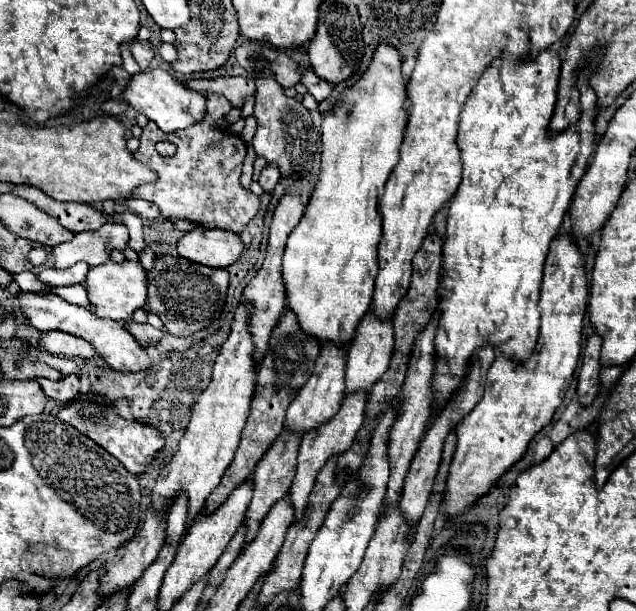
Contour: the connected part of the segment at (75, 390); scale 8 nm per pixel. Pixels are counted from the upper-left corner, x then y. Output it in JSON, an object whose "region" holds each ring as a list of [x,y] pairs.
{"region":[[[74,373],[62,375],[62,379],[58,379],[58,381],[50,381],[50,379],[44,379],[44,377],[38,377],[36,381],[40,383],[42,391],[60,405],[72,401],[80,393],[80,379]]]}

